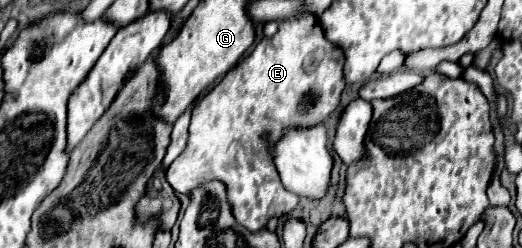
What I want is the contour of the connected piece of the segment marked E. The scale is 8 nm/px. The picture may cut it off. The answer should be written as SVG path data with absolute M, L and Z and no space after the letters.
M302 16L300 20L282 22L280 30L270 40L260 40L252 54L246 56L238 68L228 72L228 76L224 76L214 92L194 108L188 146L166 170L168 184L176 192L190 196L192 190L196 190L200 184L206 184L206 180L220 180L228 188L228 204L232 204L232 216L236 216L236 222L252 232L266 228L270 218L288 218L300 204L300 198L292 192L284 192L272 160L272 146L288 130L318 126L334 114L346 88L342 66L344 52L326 40L316 16Z

